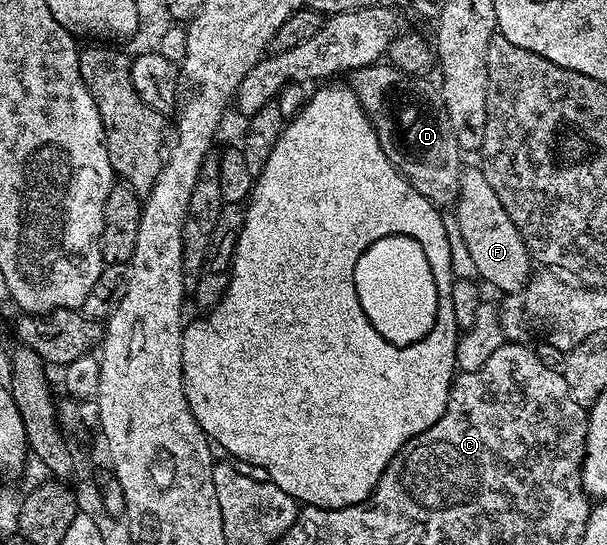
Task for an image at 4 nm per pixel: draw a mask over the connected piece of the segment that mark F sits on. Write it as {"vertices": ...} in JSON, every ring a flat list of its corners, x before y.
{"vertices":[[465,168,461,172,456,207,454,228,460,232,462,239,466,239,466,247,469,248,470,255,474,259,476,277,485,286,488,284,501,289,501,294,504,295,521,289,533,276,534,262,518,227,514,227,510,215,506,215,506,207,502,207,502,199,494,195,494,187,490,187,483,168]]}

